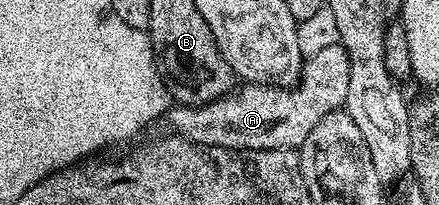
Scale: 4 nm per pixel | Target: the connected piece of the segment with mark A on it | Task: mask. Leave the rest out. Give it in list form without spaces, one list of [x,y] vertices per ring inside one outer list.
[[[338,45],[319,49],[319,53],[308,56],[301,68],[301,79],[292,88],[263,86],[256,83],[242,84],[222,99],[204,103],[198,107],[174,106],[168,112],[170,132],[176,133],[183,139],[190,139],[199,145],[226,147],[227,149],[289,149],[298,150],[307,135],[315,129],[315,125],[331,112],[340,110],[346,101],[348,82],[351,81],[351,60],[344,47]]]

